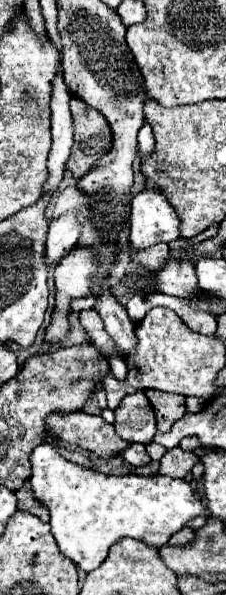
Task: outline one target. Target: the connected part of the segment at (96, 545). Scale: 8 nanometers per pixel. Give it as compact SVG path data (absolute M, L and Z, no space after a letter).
M41 443L31 453L29 481L35 497L41 499L51 513L51 531L61 553L85 573L97 569L107 557L109 547L123 537L163 547L189 519L205 515L203 503L195 499L193 487L185 479L111 477L95 473L63 459L49 443Z

